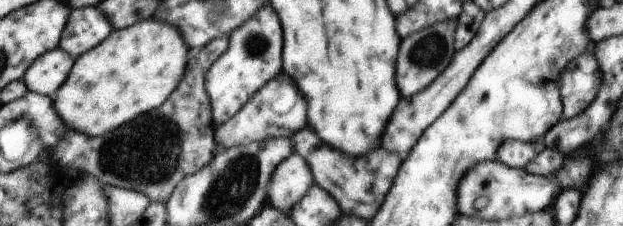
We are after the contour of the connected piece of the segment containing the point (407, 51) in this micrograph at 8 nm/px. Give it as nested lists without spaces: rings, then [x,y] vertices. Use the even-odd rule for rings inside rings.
[[[456,18],[438,22],[402,39],[396,61],[396,81],[398,81],[398,91],[404,97],[410,97],[416,91],[424,89],[426,85],[430,85],[448,67],[456,50],[453,46],[456,23]]]

